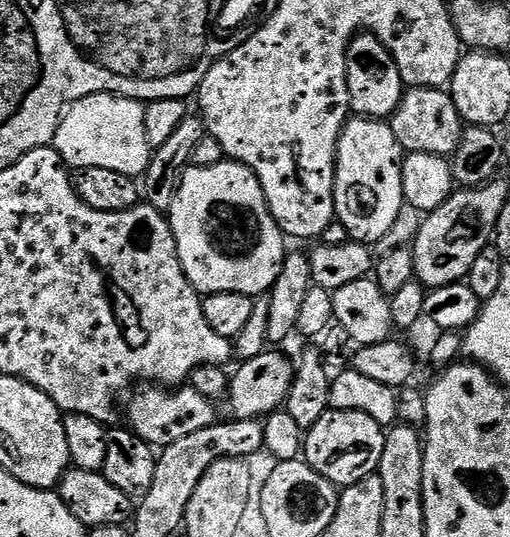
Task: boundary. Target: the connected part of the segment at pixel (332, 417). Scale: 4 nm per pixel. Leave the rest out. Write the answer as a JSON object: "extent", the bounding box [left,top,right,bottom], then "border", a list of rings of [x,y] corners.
{"extent":[303,407,386,487],"border":[[[330,407],[328,411],[307,430],[303,437],[303,460],[323,479],[338,487],[354,485],[359,479],[367,479],[367,475],[377,473],[379,463],[383,459],[383,443],[386,430],[371,415],[363,415],[363,411],[343,411]]]}

